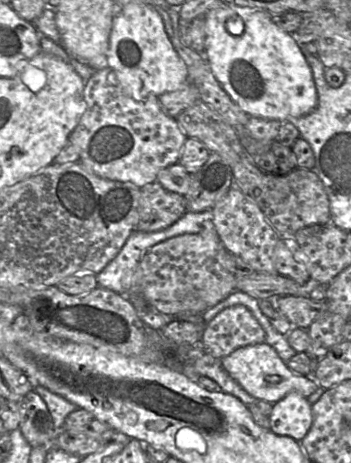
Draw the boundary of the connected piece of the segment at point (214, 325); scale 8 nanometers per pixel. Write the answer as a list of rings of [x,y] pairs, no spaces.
[[[243,305],[227,307],[204,325],[200,346],[217,360],[235,350],[265,342],[265,332]]]

